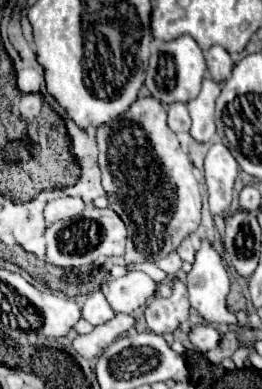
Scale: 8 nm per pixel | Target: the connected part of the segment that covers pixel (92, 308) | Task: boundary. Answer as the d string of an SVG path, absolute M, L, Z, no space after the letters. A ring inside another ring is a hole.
M100 290L88 294L88 298L86 298L84 306L82 306L82 318L88 320L94 326L104 324L110 318L114 318L114 310L110 308L110 304L106 302L106 298L104 298L104 294Z

